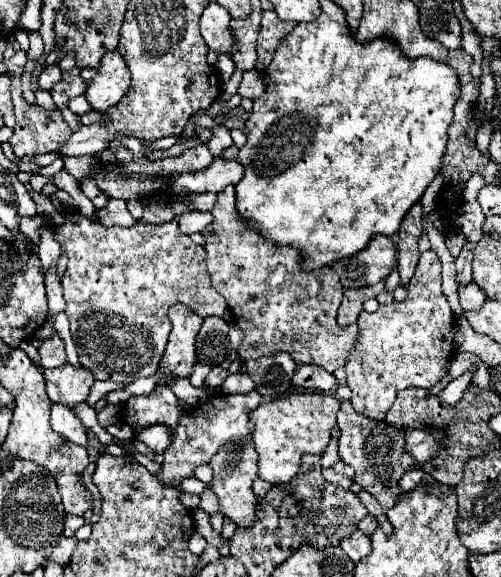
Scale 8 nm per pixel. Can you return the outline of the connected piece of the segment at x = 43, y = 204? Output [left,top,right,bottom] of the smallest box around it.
[25,183,64,223]

